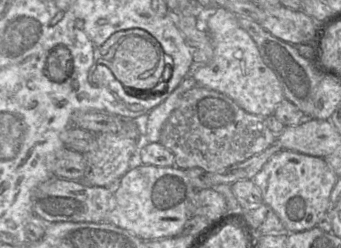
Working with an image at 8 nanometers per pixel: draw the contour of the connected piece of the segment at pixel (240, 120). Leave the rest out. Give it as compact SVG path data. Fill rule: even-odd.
M197 85L182 94L162 126L159 143L174 154L174 166L184 170L198 167L213 173L247 160L267 149L275 141L276 134L268 128L265 117L244 111L234 100L221 92Z

